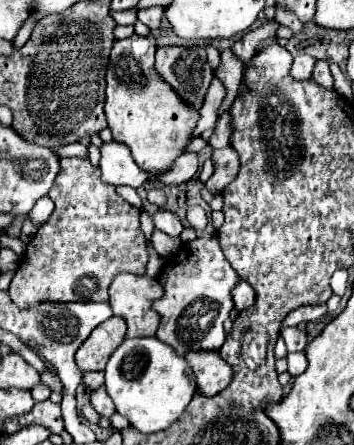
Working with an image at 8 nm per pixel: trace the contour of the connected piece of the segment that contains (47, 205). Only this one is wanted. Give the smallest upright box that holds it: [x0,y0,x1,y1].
[29,195,54,226]

